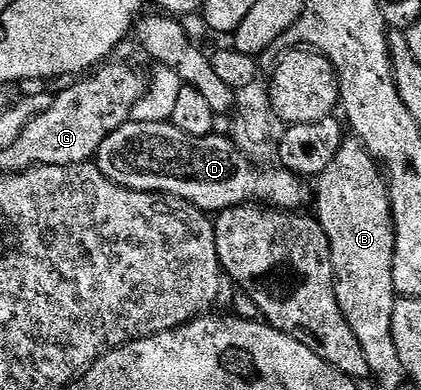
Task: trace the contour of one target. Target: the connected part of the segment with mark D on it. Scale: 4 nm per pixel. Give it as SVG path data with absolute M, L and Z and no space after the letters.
M129 122L123 125L120 129L116 129L116 133L112 133L106 139L104 145L100 147L96 156L96 165L100 169L100 173L104 173L104 177L108 177L112 181L116 181L116 185L127 187L128 189L136 189L137 191L157 191L159 195L174 195L177 199L183 199L192 204L193 207L200 208L201 211L207 213L217 213L220 211L227 211L233 207L245 207L247 205L265 205L271 209L285 211L287 213L298 213L303 210L302 207L306 202L311 202L312 191L305 187L303 176L294 175L285 169L277 169L278 171L266 171L270 169L263 169L259 164L251 162L243 155L233 138L227 137L226 139L221 133L212 135L205 135L204 137L192 137L188 133L184 133L180 129L176 129L171 122L164 123L136 123Z

